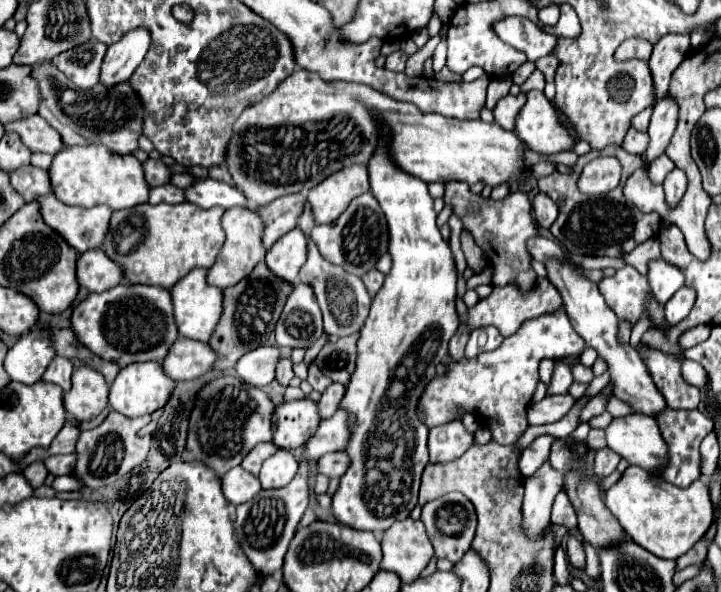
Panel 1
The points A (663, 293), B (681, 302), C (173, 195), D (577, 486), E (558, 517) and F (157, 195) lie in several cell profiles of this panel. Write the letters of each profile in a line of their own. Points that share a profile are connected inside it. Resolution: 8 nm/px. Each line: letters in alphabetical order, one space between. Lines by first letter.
A
B
C F
D
E

